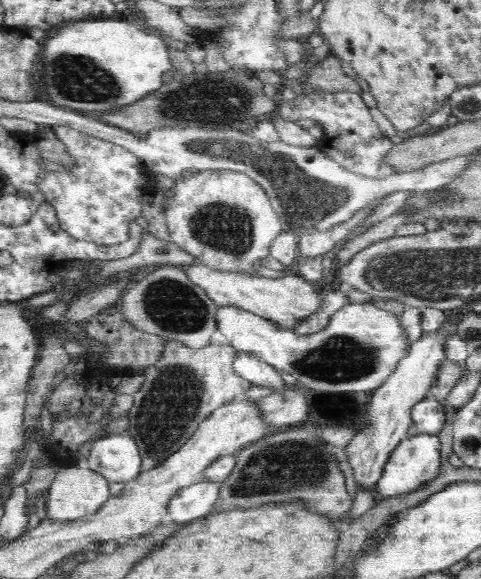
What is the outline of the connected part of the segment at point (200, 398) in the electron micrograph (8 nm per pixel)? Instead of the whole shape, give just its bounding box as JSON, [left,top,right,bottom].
[129,341,252,472]

